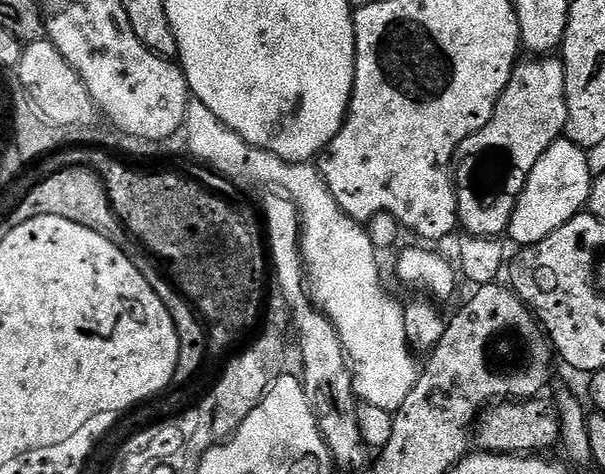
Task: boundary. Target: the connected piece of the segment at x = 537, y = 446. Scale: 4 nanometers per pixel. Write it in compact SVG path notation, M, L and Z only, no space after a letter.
M513 400L496 402L483 409L473 425L473 440L482 451L501 456L530 456L547 454L551 447L560 443L559 414L554 403L533 400Z

